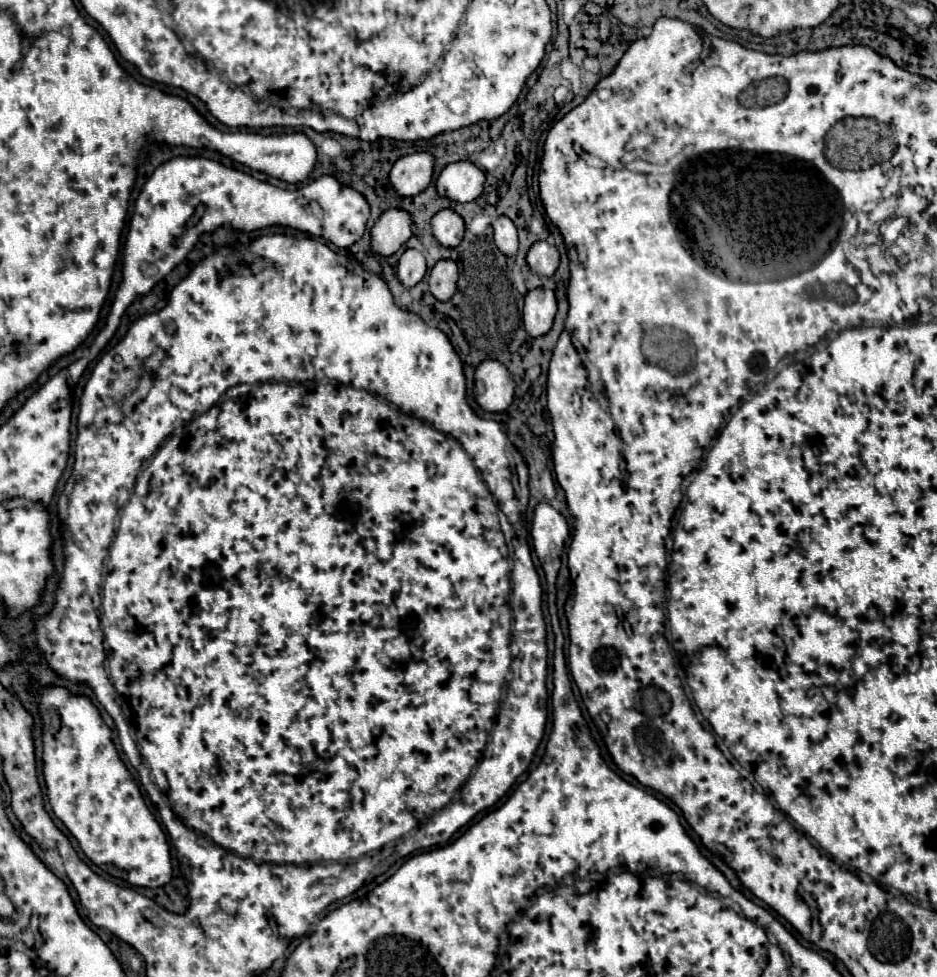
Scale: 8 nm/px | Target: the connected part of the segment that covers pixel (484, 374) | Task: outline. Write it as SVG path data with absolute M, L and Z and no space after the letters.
M495 360L481 362L475 370L475 378L483 382L485 390L477 396L477 402L487 412L503 412L511 406L515 394L515 382L511 382L511 372L507 366Z

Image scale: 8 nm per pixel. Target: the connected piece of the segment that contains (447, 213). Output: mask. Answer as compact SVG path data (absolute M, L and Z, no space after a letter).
M439 210L431 220L433 236L447 248L459 246L465 234L463 218L455 210Z

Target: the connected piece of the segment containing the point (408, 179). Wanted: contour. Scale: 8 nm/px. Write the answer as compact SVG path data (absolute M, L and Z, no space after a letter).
M415 152L395 162L389 178L397 194L415 196L431 184L433 170L435 170L435 156L429 152Z

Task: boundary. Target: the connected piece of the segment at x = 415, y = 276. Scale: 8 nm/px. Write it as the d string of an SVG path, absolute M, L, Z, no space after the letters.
M407 248L401 258L399 258L399 266L397 266L397 276L405 286L415 286L427 272L425 266L425 256L419 250Z

